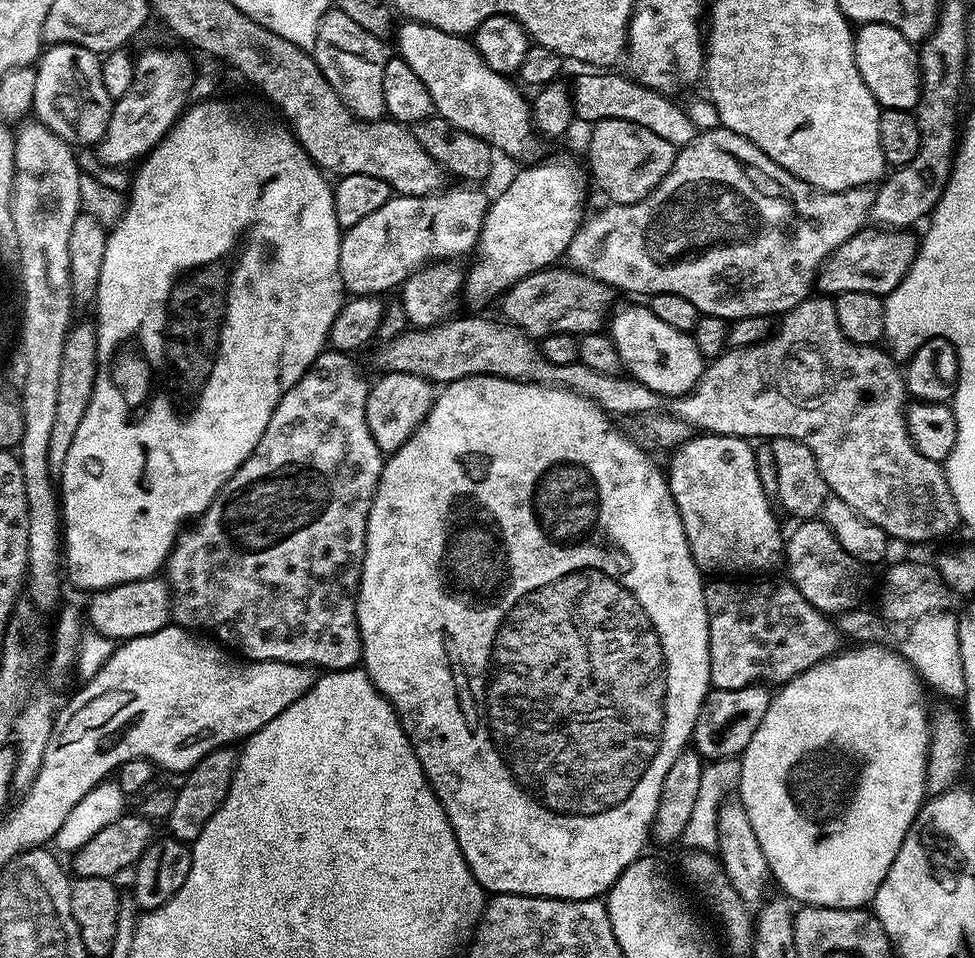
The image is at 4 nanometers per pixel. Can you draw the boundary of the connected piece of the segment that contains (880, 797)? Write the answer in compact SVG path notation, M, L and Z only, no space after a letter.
M864 642L859 646L852 646L847 650L841 651L839 654L830 657L828 660L816 664L810 670L806 670L802 674L798 674L787 684L783 685L773 695L770 706L766 710L766 718L762 718L762 726L758 726L758 730L754 730L754 738L750 738L750 746L746 746L746 750L739 757L740 762L740 783L738 785L738 798L746 806L746 814L750 814L750 826L754 826L754 834L758 838L758 843L762 845L762 854L766 854L766 862L768 870L773 881L780 883L779 891L783 895L791 898L793 901L799 902L804 906L814 908L864 908L871 905L872 899L876 897L878 886L882 886L882 878L886 878L886 874L890 870L890 866L894 862L894 858L898 854L898 850L902 846L902 842L906 838L906 834L910 830L910 826L914 822L914 818L920 813L920 806L926 799L926 789L928 786L928 737L930 735L930 712L926 707L924 709L924 691L925 685L920 679L920 673L908 663L905 656L900 655L899 651L883 648L882 645L876 644L880 642Z

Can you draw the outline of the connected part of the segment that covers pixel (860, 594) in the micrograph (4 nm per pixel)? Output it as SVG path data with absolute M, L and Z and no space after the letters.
M821 519L801 521L785 541L787 577L799 593L812 606L827 616L838 616L855 611L870 590L867 565L854 558L841 544Z

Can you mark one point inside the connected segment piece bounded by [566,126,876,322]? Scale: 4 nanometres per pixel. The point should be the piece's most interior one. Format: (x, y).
(733, 232)

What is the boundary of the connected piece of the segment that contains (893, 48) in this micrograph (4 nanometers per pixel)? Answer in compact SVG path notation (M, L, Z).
M862 24L855 29L852 45L858 74L881 109L915 109L920 101L920 57L913 41L889 24Z

